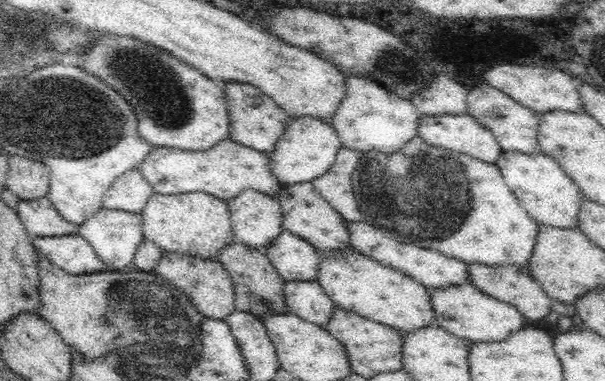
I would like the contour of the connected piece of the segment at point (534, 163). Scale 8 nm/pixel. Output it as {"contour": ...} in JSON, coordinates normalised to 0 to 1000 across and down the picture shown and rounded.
{"contour":[[[831,396],[820,433],[851,520],[883,580],[922,601],[955,598],[964,517],[952,478],[921,423],[894,396],[876,404]]]}

